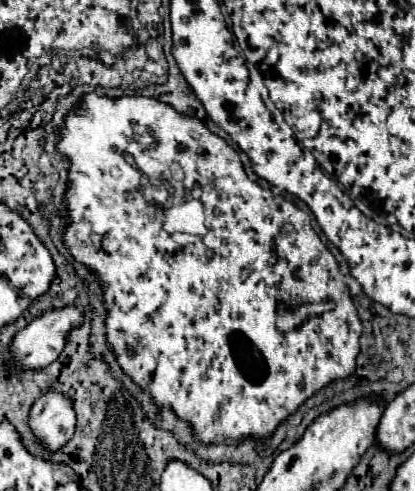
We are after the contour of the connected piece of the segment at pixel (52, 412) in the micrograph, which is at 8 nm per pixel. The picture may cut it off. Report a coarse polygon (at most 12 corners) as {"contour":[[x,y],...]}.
{"contour":[[60,392],[42,394],[28,426],[44,450],[60,450],[76,414]]}

